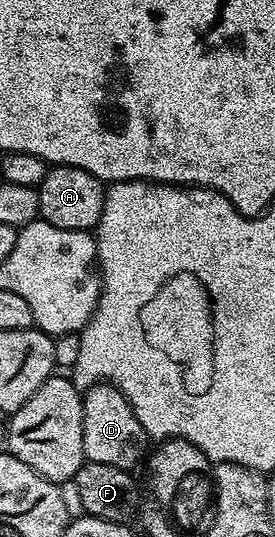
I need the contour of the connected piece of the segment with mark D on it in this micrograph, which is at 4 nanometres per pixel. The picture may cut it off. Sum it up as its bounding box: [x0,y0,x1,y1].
[82,384,148,471]

